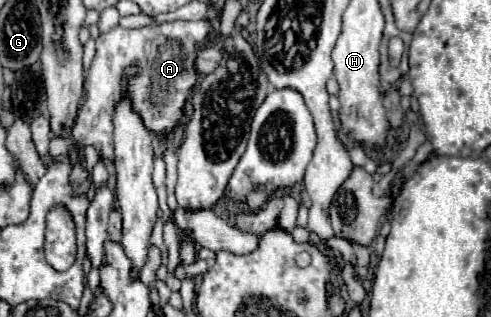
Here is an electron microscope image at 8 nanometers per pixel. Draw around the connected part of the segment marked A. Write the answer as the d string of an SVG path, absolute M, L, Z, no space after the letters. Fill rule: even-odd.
M176 20L166 24L154 24L146 28L126 30L114 28L96 38L96 54L86 70L84 78L84 106L78 114L78 122L72 128L72 138L78 144L94 146L98 156L104 162L114 160L114 110L122 100L122 94L130 94L130 102L142 122L146 122L146 130L156 136L168 136L180 124L184 114L184 104L190 98L192 88L198 80L196 70L196 54L208 42L212 34L212 24L208 20L188 22ZM126 66L138 66L138 74L126 82Z

